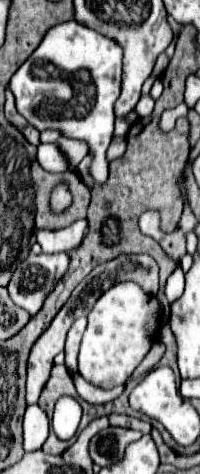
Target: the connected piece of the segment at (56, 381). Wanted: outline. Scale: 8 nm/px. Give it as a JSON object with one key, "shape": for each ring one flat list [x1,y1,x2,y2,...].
{"shape":[[54,366,52,376,38,400,40,408,46,412,49,418,52,417,52,402,56,402,62,396,72,396,79,402,79,395,74,390,74,382,72,382,69,370,66,370,66,366]]}

